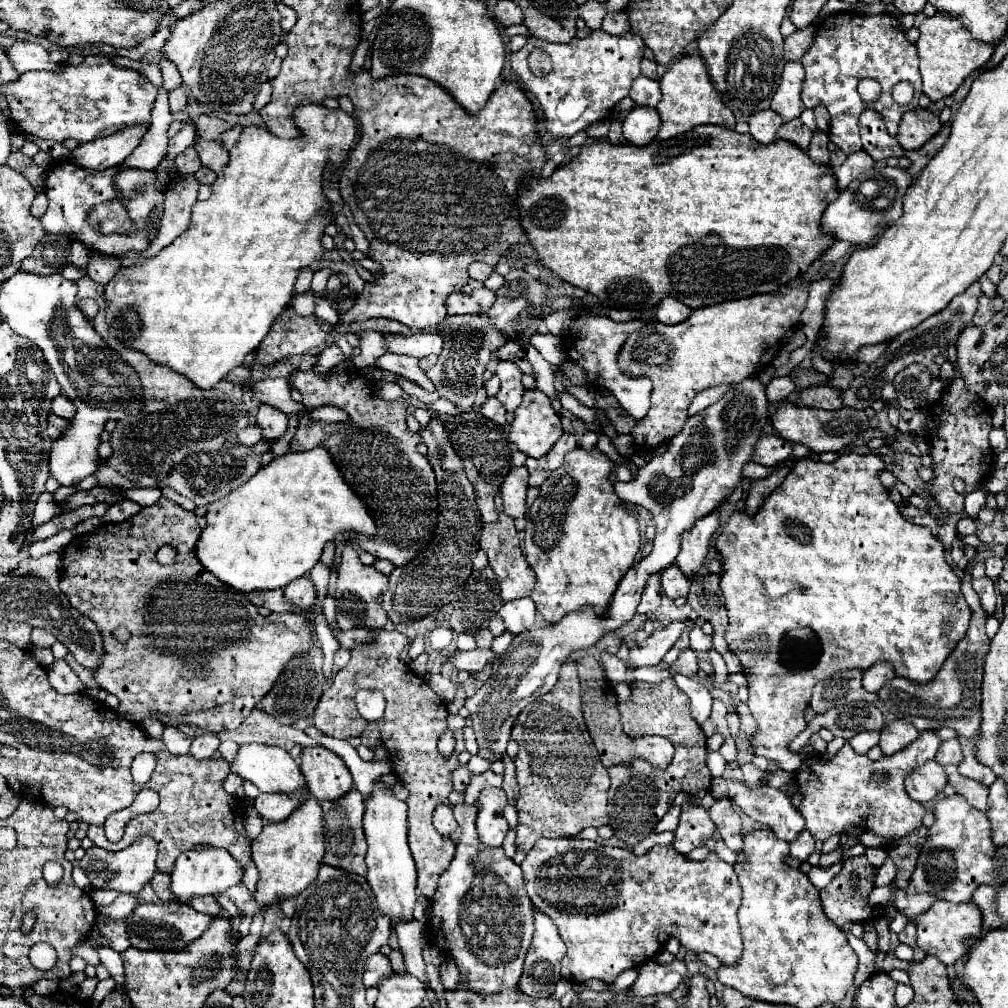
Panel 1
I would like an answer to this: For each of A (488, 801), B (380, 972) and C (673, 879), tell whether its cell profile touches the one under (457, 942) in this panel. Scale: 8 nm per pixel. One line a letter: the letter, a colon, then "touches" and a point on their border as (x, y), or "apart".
A: touches (478, 834)
B: apart
C: touches (525, 887)

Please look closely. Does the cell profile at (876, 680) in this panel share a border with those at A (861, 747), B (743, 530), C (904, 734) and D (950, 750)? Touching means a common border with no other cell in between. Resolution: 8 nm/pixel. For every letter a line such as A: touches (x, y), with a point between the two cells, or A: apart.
A: apart
B: touches (885, 662)
C: apart
D: apart

